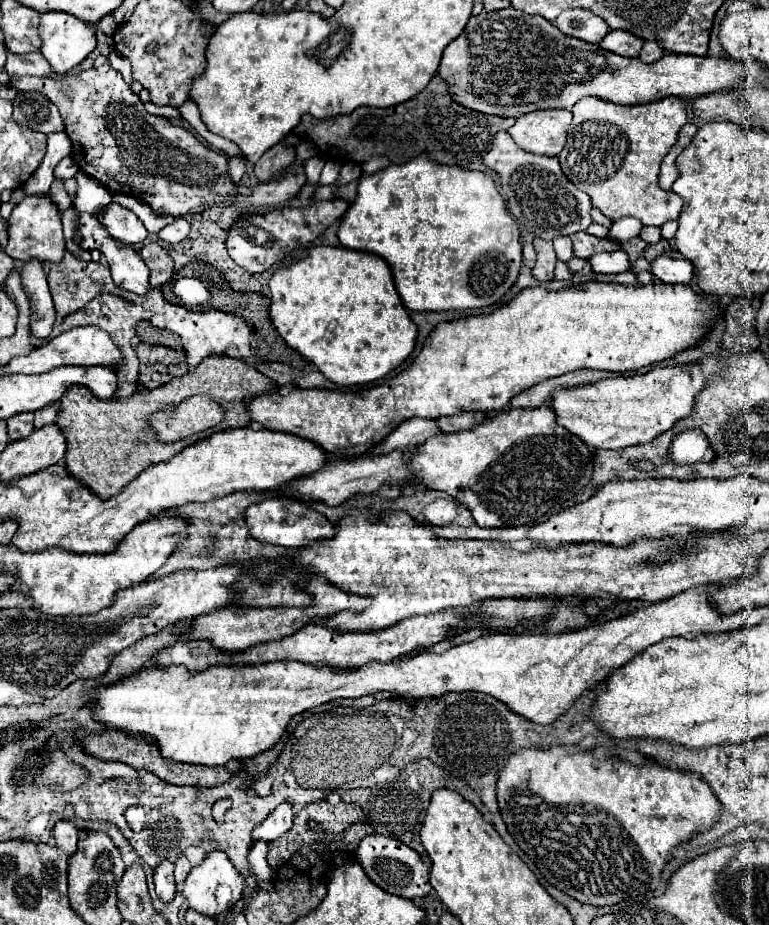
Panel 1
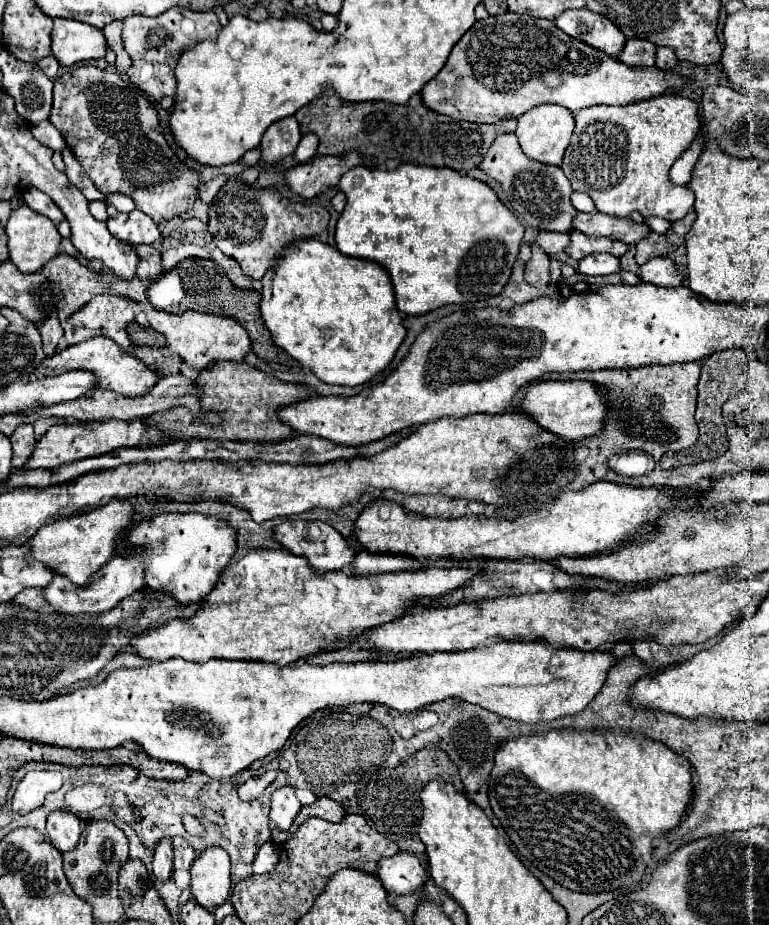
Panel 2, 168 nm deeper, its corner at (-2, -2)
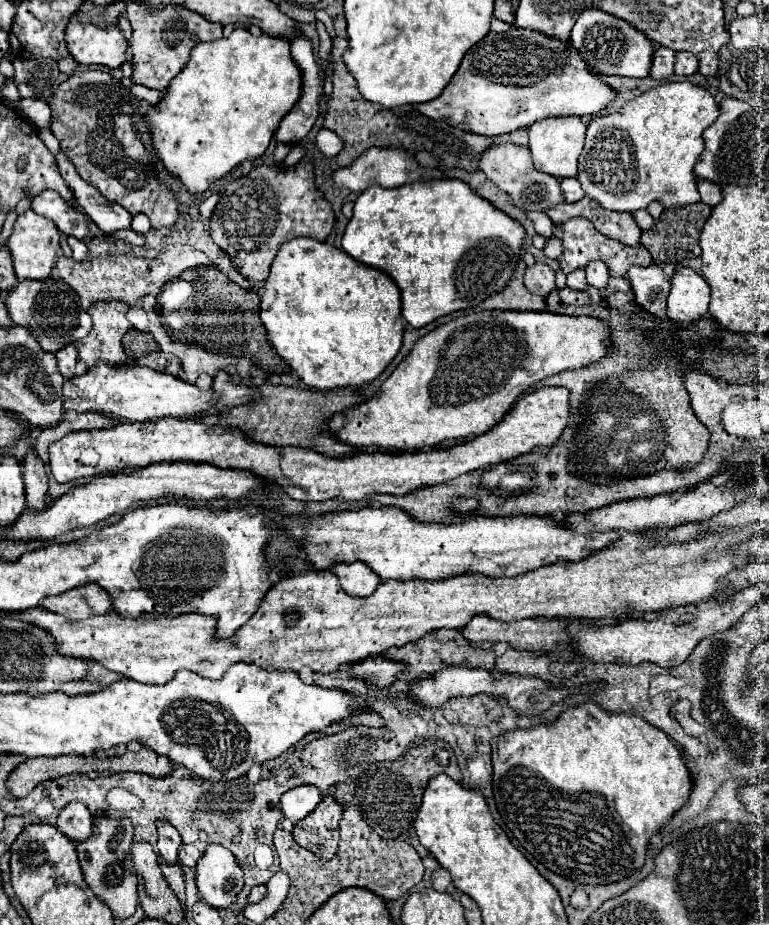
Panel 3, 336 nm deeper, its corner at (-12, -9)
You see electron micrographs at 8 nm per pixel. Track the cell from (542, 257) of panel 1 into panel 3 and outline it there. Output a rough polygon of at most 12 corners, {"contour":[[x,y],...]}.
{"contour":[[537,262],[525,270],[525,286],[549,296],[557,288],[555,272]]}

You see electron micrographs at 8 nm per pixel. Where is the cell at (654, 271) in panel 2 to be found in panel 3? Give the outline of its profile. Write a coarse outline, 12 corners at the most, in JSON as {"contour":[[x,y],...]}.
{"contour":[[675,264],[629,268],[643,310],[665,310]]}

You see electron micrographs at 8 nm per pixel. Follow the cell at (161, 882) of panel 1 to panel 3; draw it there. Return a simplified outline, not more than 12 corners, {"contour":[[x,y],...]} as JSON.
{"contour":[[157,822],[157,850],[167,864],[179,862],[179,832]]}

